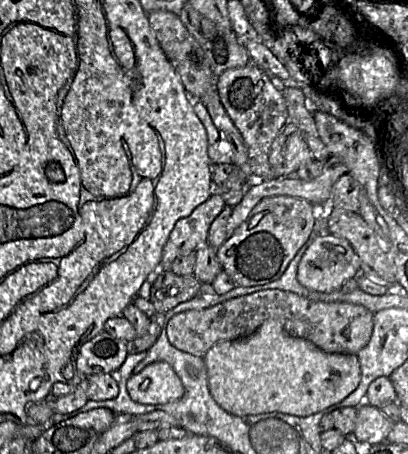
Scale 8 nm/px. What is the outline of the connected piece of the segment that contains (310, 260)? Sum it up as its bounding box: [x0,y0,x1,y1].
[297,234,360,293]

